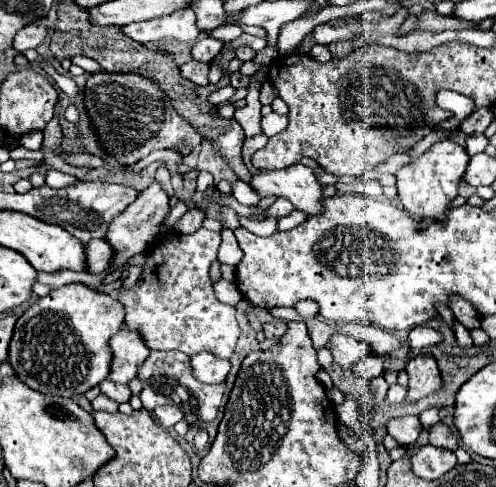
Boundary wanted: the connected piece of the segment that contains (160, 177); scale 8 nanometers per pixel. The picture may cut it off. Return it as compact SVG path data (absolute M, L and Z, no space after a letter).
M166 168L158 169L155 174L155 179L163 186L163 188L165 188L165 192L169 194L169 197L172 197L174 195L174 190L171 185L171 180L170 180L171 176L170 173L165 170L167 169Z

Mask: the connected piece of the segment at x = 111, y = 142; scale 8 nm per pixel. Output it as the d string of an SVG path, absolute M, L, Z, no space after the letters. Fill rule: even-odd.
M91 74L85 86L85 106L97 126L101 142L107 146L107 154L115 156L121 164L135 164L153 150L175 146L193 150L203 140L193 126L175 112L169 98L155 88L149 78L139 74Z

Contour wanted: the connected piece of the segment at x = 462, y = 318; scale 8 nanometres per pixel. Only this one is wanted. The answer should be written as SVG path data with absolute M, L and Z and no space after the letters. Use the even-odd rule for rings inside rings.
M453 298L449 308L453 310L455 318L465 326L465 328L479 328L479 316L471 310L469 302L459 302L459 298Z

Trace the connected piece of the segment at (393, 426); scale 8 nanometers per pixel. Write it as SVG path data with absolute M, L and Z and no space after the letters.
M401 416L401 418L393 418L387 424L387 432L389 436L393 436L401 446L413 444L417 440L417 436L421 434L421 422L417 416Z

